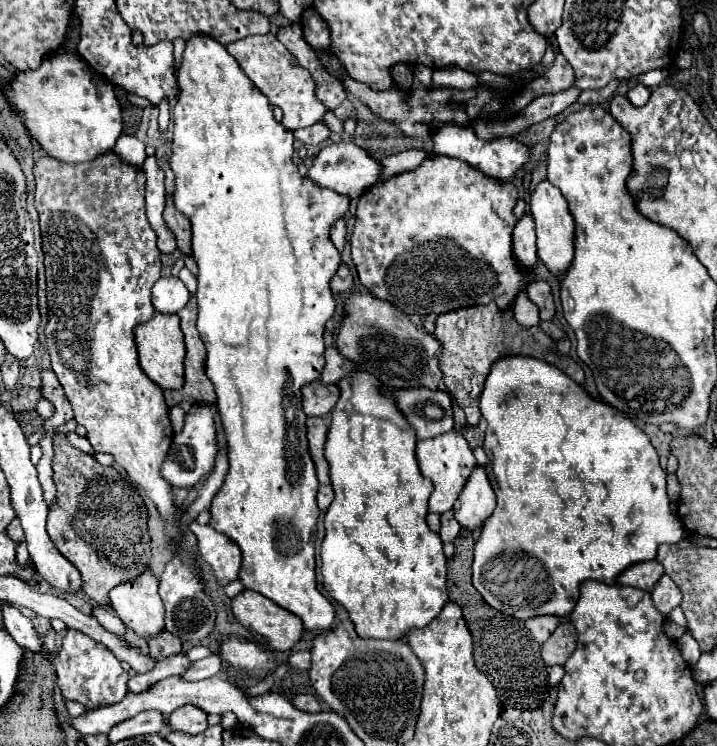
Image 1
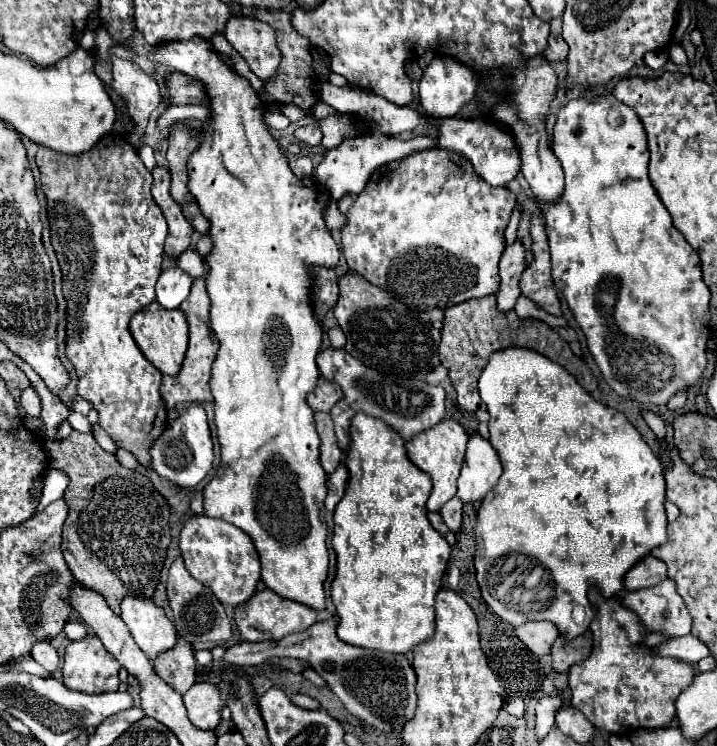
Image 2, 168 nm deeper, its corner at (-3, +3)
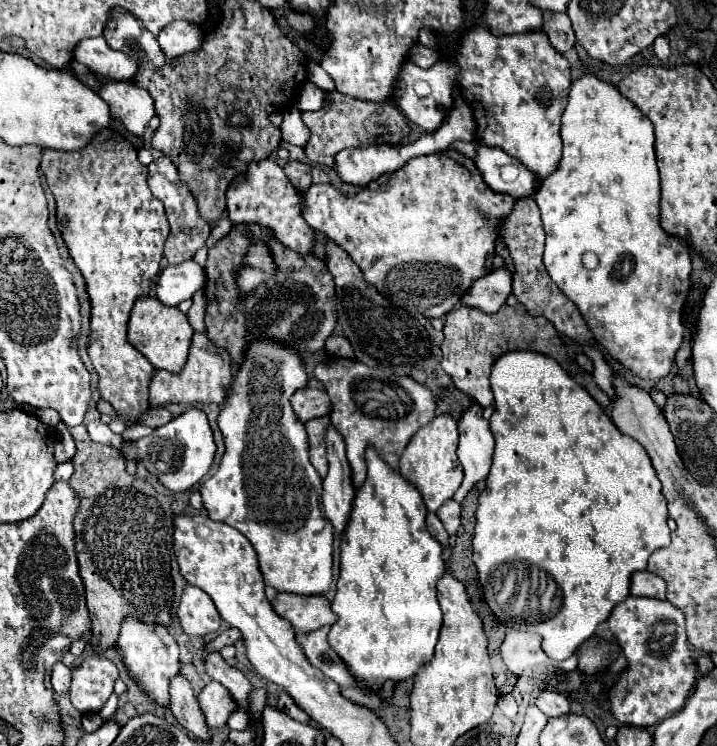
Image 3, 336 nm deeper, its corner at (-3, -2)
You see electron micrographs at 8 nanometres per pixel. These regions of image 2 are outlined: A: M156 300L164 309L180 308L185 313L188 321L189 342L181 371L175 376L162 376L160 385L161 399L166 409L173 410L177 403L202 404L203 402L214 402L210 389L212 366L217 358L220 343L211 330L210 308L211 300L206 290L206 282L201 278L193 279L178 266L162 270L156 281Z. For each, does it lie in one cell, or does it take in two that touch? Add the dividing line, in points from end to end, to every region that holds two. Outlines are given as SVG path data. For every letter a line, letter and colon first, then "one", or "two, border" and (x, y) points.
A: two, border (194, 280), (190, 286), (189, 294), (179, 305), (180, 307)

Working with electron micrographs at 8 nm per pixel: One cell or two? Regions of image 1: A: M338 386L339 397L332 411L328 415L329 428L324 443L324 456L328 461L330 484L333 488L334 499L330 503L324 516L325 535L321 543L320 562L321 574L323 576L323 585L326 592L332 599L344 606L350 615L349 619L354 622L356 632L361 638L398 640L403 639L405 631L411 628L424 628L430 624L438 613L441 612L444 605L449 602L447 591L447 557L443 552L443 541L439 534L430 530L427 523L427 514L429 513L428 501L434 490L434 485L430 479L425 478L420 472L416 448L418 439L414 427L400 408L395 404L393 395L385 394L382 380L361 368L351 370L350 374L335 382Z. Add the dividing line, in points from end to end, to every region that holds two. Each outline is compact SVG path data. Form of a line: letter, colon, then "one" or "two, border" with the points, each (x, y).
A: one

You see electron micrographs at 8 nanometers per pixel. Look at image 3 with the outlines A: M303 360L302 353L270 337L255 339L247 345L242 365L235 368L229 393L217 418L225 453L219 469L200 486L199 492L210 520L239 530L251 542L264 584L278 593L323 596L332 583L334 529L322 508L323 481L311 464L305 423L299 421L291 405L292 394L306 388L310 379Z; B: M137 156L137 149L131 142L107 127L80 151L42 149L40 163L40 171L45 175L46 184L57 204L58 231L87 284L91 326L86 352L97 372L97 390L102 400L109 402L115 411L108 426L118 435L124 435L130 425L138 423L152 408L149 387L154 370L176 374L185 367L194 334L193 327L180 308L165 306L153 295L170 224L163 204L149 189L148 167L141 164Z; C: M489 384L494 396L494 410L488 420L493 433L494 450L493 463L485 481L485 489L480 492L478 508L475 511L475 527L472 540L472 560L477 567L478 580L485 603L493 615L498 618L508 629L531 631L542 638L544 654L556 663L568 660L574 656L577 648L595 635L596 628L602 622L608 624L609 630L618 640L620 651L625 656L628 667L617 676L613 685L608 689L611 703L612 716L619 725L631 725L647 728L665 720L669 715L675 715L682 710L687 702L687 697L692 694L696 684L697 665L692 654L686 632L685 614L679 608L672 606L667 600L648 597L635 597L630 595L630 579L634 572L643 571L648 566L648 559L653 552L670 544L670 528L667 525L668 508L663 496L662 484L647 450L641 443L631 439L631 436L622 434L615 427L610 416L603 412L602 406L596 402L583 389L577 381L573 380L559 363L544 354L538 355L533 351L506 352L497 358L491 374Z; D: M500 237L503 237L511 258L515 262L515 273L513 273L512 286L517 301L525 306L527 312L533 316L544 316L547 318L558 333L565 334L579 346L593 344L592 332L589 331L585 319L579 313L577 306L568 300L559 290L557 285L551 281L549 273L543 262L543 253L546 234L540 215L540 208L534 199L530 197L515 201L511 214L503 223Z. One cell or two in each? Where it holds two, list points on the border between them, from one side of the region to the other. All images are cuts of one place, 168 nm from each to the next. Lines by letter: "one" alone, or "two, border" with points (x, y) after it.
A: one
B: two, border (152, 294), (140, 297), (132, 305), (127, 320), (126, 335), (128, 341), (156, 368)
C: two, border (630, 595), (627, 595), (610, 612), (606, 621)
D: one

